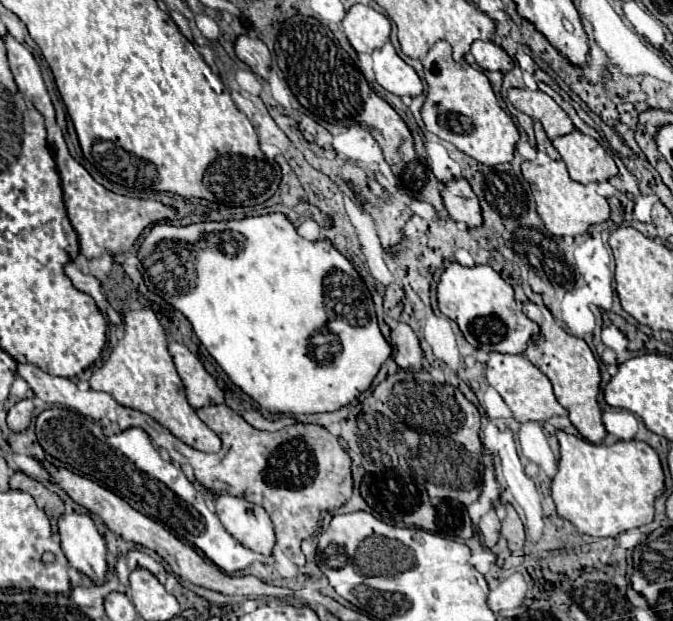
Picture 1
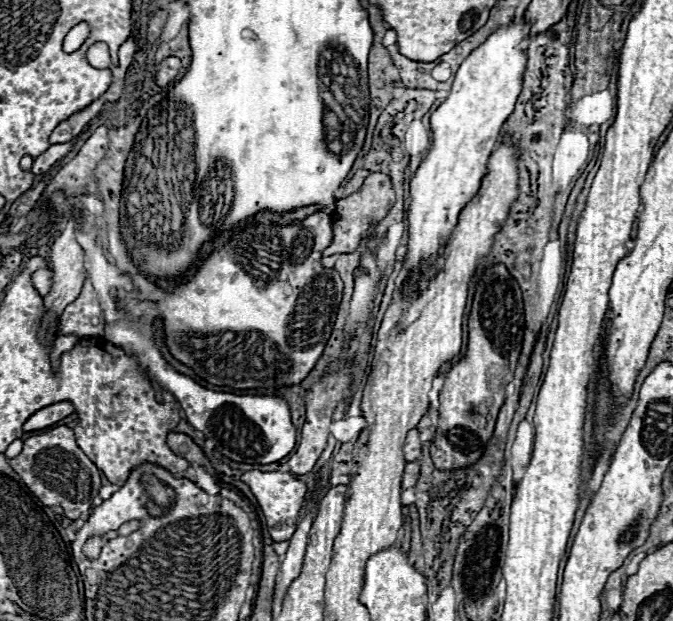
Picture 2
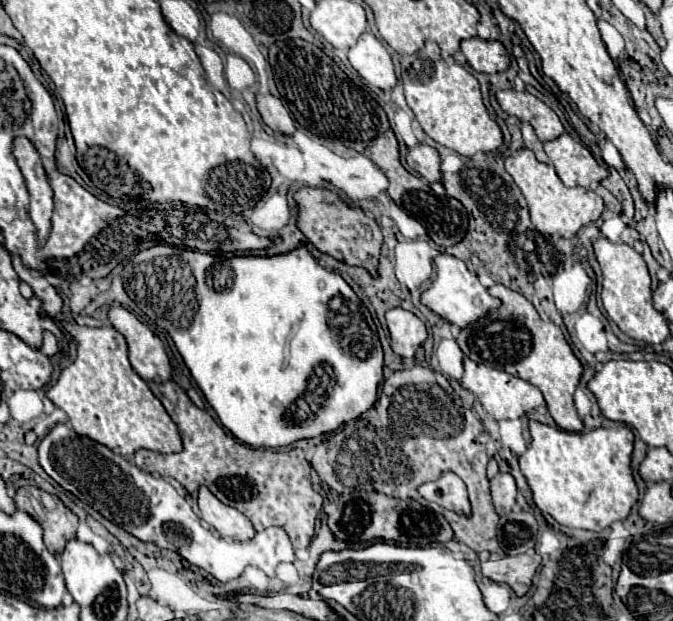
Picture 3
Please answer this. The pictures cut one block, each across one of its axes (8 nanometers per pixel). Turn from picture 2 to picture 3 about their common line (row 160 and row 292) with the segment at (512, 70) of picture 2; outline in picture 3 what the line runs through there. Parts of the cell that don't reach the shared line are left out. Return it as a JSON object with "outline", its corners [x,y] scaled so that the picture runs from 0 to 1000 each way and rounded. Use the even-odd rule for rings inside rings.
{"outline":[[[651,409],[645,415],[648,425],[648,451],[639,457],[636,467],[627,470],[627,490],[636,493],[651,509],[663,512],[666,519],[689,528],[698,519],[707,519],[710,512],[722,509],[728,499],[743,493],[743,483],[728,477],[725,467],[710,454],[707,441],[692,432],[692,425],[669,409]]]}

